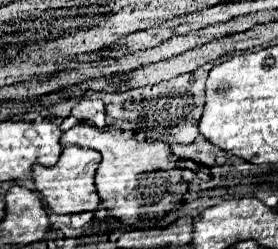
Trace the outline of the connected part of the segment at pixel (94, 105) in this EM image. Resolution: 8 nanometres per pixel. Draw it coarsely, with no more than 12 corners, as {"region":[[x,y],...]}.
{"region":[[82,99],[72,117],[90,123],[96,113],[104,113],[100,99]]}

